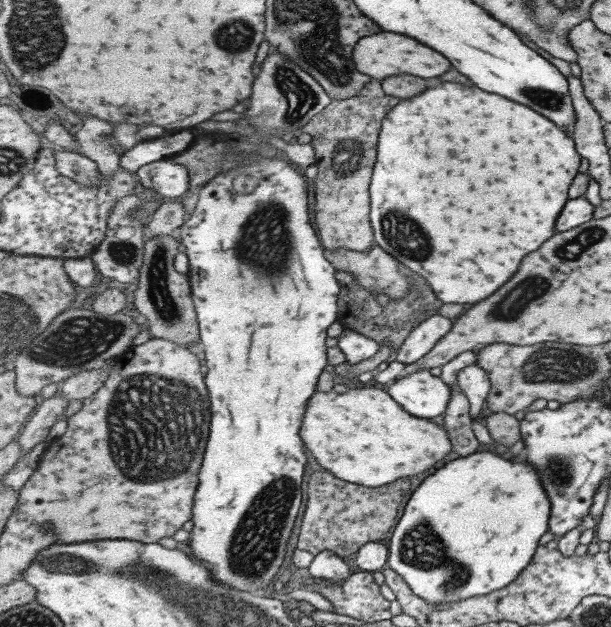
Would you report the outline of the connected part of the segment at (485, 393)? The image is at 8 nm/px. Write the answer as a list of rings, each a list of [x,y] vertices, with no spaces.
[[[474,364],[459,371],[457,382],[470,400],[471,416],[473,418],[479,416],[485,406],[485,400],[488,400],[489,393],[492,391],[489,373],[479,364]]]

